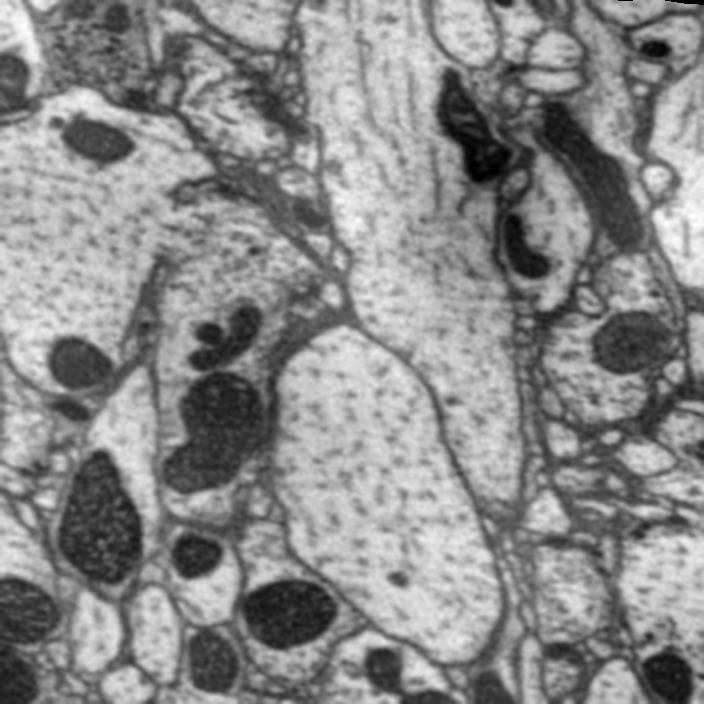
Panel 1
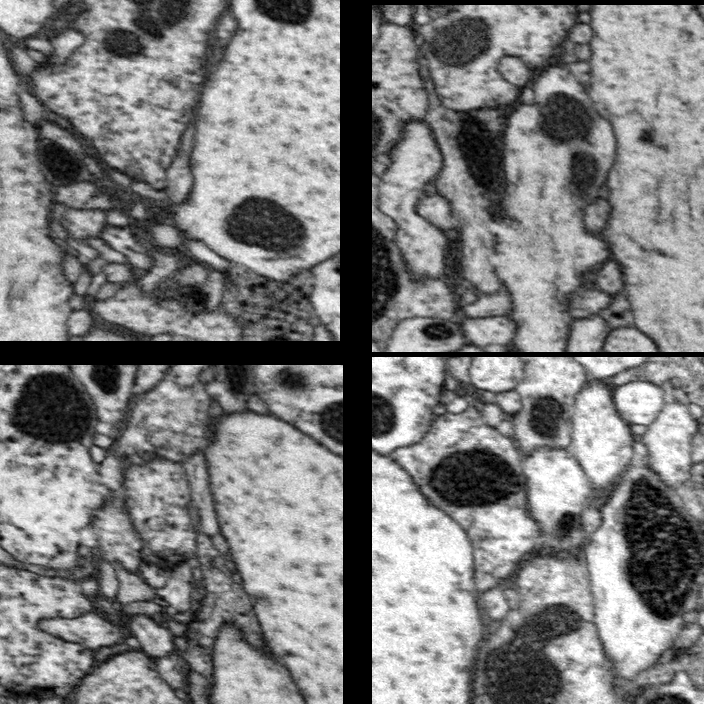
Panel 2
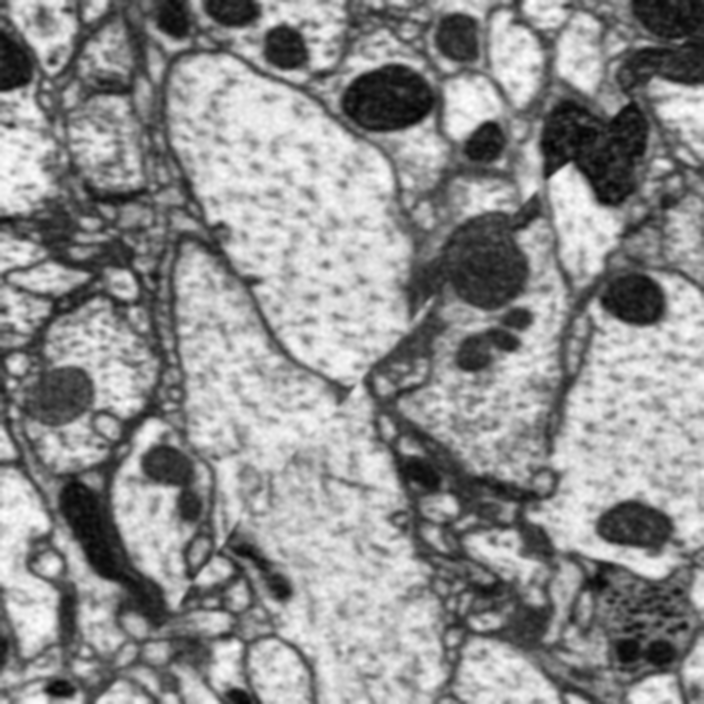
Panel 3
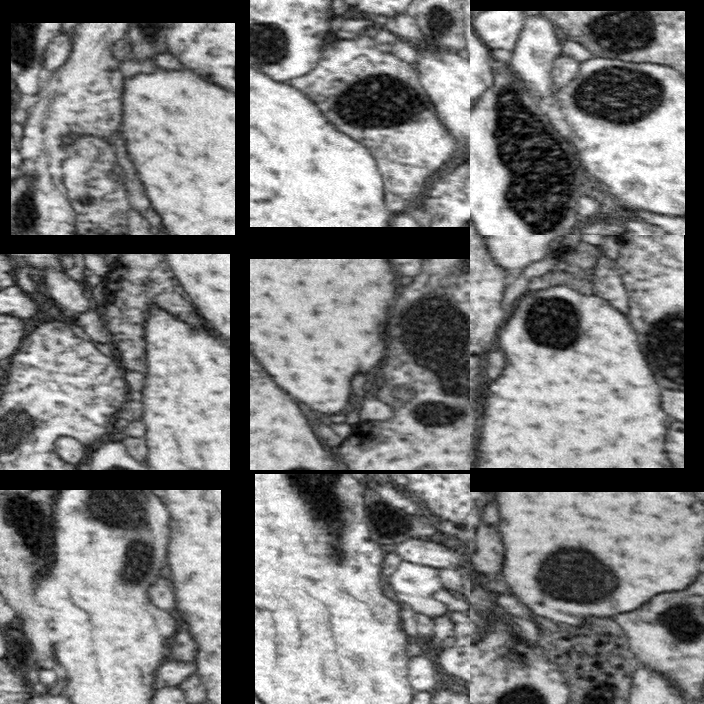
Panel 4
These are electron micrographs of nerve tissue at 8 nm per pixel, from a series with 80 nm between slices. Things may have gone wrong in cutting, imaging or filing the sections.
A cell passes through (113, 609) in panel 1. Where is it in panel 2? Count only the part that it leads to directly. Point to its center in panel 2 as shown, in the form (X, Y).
(669, 440)

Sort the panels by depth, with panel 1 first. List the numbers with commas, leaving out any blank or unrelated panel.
1, 3, 2, 4

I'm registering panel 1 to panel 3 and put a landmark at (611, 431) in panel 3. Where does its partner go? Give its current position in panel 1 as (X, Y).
(113, 242)

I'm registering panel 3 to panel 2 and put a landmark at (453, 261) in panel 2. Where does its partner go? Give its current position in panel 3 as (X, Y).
(67, 617)

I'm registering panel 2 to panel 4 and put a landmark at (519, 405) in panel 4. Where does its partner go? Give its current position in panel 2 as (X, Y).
(244, 70)

